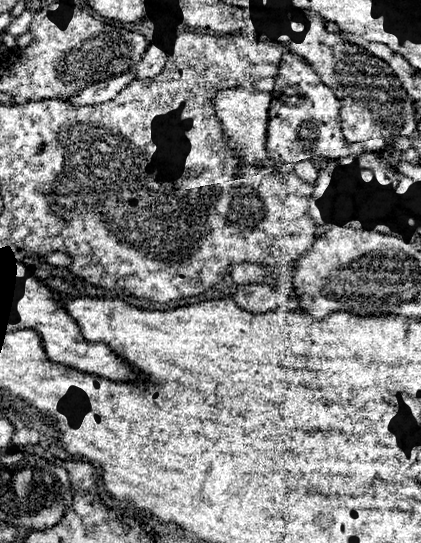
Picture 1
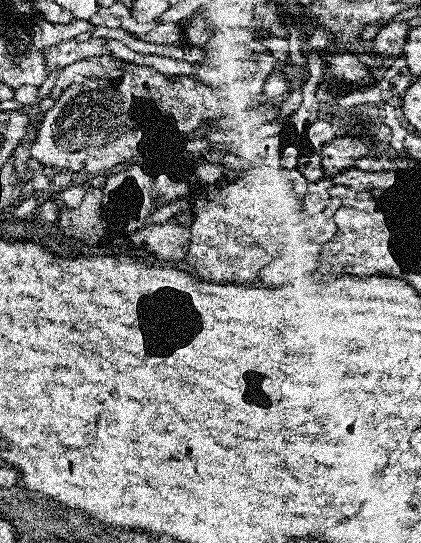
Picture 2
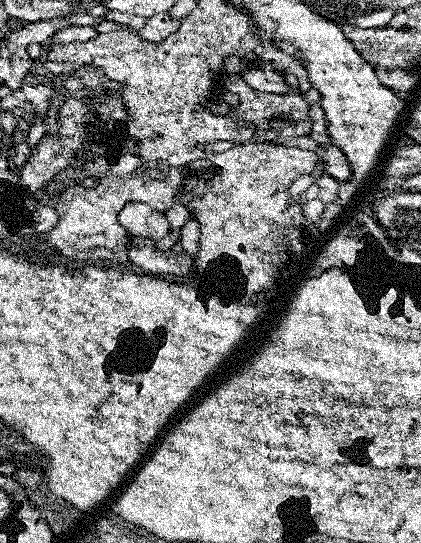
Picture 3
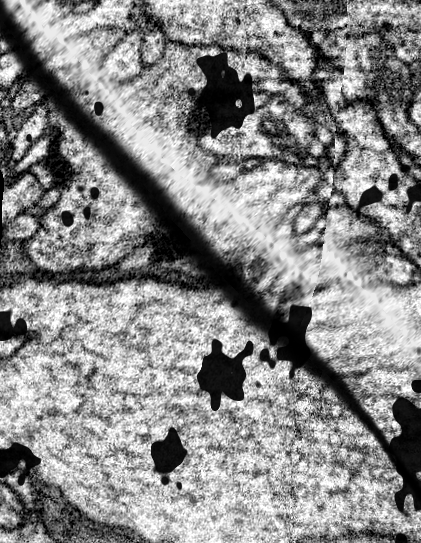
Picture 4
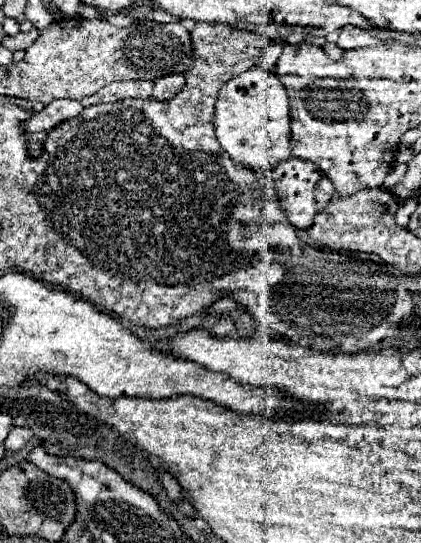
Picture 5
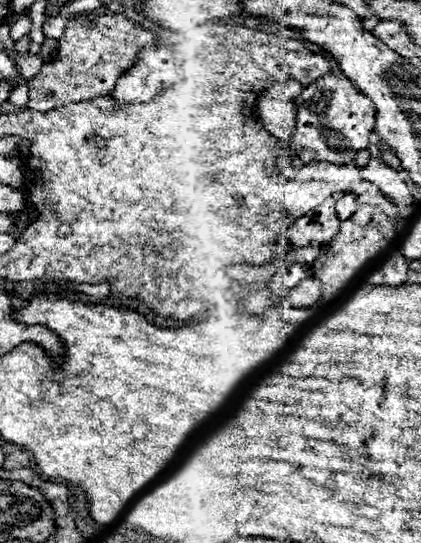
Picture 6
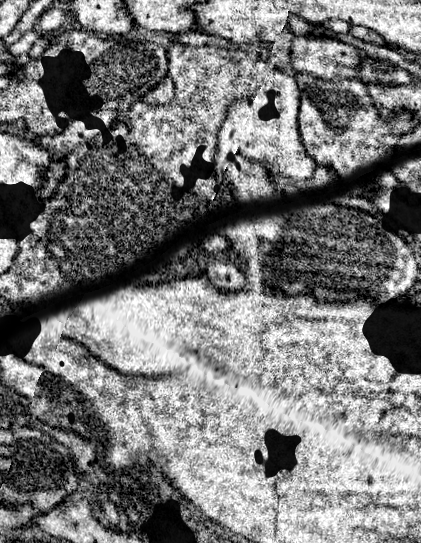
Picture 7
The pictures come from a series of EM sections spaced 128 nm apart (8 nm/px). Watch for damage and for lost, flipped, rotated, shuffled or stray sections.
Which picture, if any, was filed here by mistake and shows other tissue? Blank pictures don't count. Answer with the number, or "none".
none

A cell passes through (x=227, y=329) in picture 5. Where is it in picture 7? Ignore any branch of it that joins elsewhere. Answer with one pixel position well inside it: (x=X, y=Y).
(x=222, y=274)

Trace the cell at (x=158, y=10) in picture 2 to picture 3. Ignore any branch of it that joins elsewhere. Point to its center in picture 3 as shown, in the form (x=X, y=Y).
(x=145, y=2)

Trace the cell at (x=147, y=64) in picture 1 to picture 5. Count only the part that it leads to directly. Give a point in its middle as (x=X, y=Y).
(x=166, y=87)

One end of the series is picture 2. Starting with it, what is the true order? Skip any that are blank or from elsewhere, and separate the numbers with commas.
2, 3, 4, 6, 1, 7, 5

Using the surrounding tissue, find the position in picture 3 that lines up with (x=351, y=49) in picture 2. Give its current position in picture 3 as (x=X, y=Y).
(x=367, y=68)

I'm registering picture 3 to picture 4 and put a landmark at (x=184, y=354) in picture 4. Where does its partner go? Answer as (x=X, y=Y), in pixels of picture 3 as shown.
(x=192, y=368)

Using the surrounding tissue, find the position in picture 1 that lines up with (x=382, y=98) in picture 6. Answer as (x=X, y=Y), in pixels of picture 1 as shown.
(x=342, y=92)

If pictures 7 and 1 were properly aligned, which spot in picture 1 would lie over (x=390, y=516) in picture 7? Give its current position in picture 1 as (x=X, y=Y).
(x=398, y=535)

